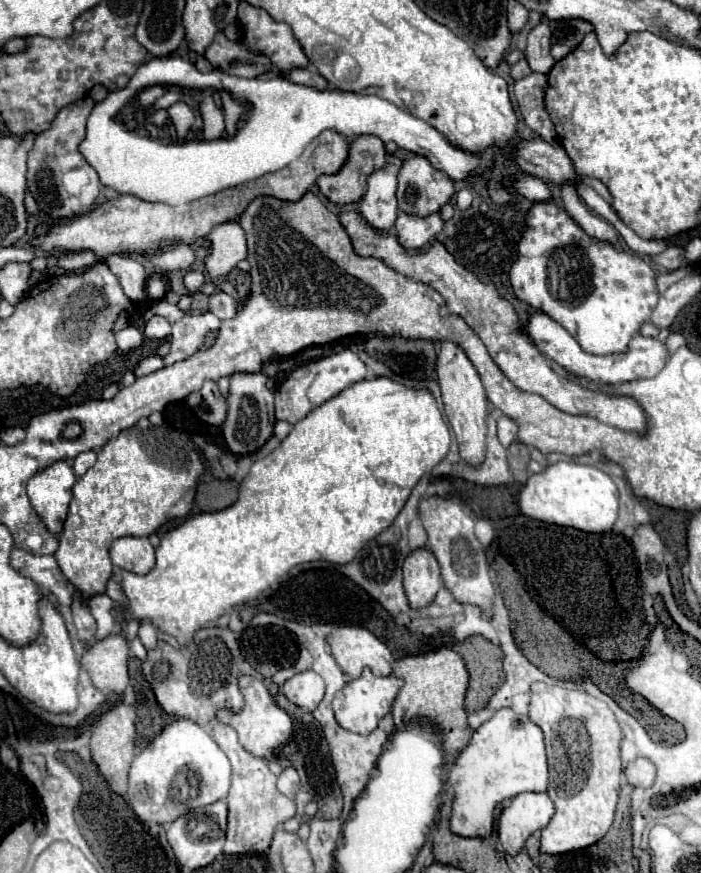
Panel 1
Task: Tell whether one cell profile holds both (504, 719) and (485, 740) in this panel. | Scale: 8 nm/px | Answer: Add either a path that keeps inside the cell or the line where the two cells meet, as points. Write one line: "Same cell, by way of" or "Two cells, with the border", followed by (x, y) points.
Same cell, by way of (497, 733)

